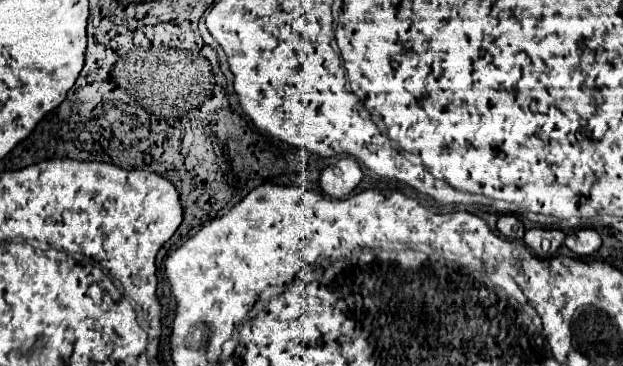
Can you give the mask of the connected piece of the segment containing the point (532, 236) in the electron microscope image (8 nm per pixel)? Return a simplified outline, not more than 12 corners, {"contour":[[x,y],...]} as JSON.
{"contour":[[532,228],[524,242],[552,258],[566,234],[558,228]]}

